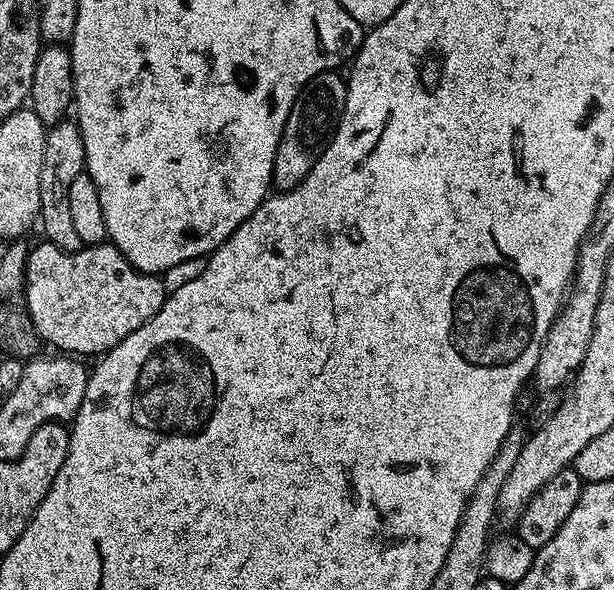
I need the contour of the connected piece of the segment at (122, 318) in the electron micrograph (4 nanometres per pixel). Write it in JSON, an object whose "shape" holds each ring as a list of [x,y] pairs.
{"shape":[[[47,242],[33,247],[28,253],[25,266],[25,282],[22,291],[23,307],[45,345],[53,344],[53,349],[76,358],[99,357],[116,348],[134,330],[138,330],[154,314],[160,312],[164,304],[164,281],[151,272],[140,272],[111,242],[89,244],[76,252],[62,252],[58,246]]]}

